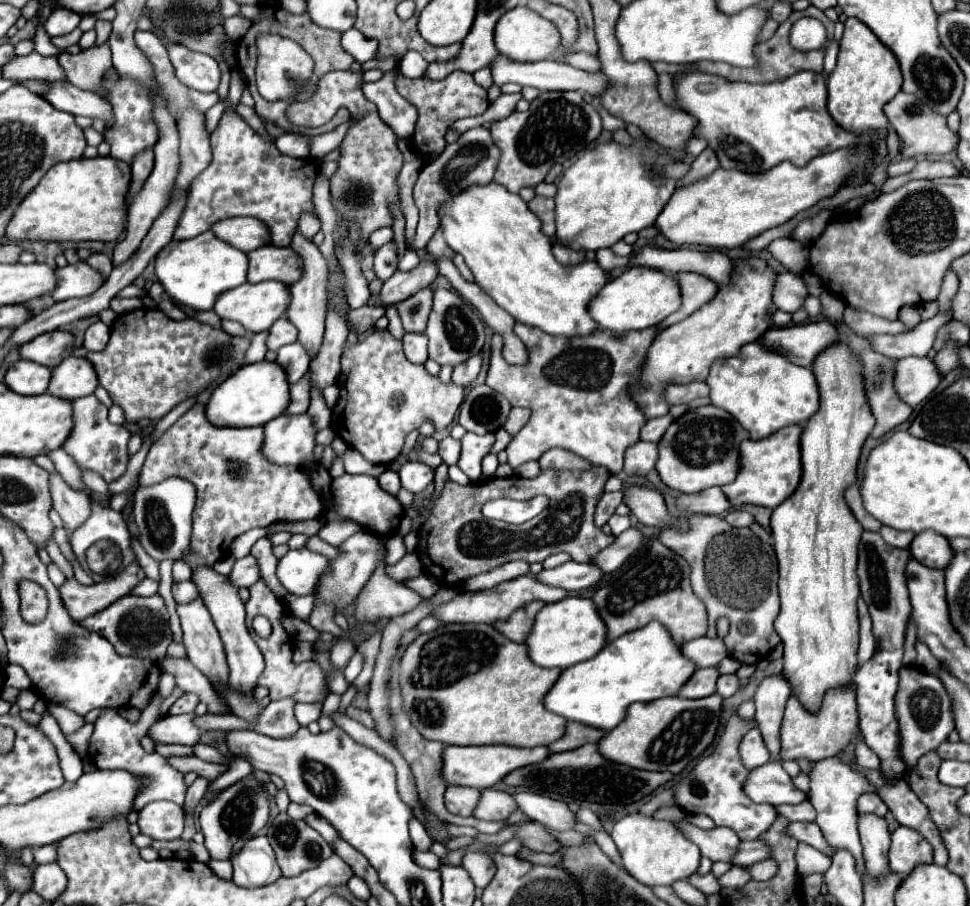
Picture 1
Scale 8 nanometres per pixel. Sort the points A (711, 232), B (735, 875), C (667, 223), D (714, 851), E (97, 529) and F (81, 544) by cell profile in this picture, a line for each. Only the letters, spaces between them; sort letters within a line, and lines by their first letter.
A C
B
D
E F

